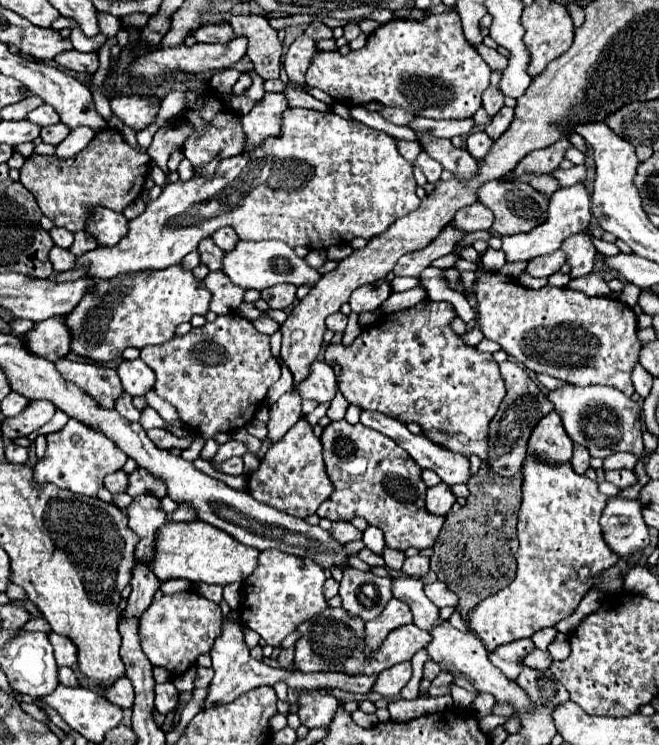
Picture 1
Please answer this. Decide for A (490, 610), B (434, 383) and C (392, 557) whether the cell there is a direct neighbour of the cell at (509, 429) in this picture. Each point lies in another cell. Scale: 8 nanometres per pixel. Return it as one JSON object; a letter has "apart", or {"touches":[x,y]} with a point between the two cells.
{"A":{"touches":[523,462]},"B":{"touches":[495,412]},"C":"apart"}

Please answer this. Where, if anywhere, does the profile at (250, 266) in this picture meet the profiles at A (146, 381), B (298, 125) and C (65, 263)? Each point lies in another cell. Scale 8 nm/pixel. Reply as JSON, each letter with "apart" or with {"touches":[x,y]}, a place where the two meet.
{"A":"apart","B":{"touches":[268,239]},"C":"apart"}

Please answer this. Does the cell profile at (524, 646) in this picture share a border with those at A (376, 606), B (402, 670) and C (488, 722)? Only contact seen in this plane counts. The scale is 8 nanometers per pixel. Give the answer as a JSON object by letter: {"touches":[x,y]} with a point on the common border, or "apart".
{"A":"apart","B":"apart","C":"apart"}

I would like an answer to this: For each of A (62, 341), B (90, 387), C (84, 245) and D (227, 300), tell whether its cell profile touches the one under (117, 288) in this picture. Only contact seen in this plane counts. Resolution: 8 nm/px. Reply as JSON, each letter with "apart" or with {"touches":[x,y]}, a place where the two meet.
{"A":{"touches":[70,332]},"B":{"touches":[99,361]},"C":"apart","D":{"touches":[209,293]}}

